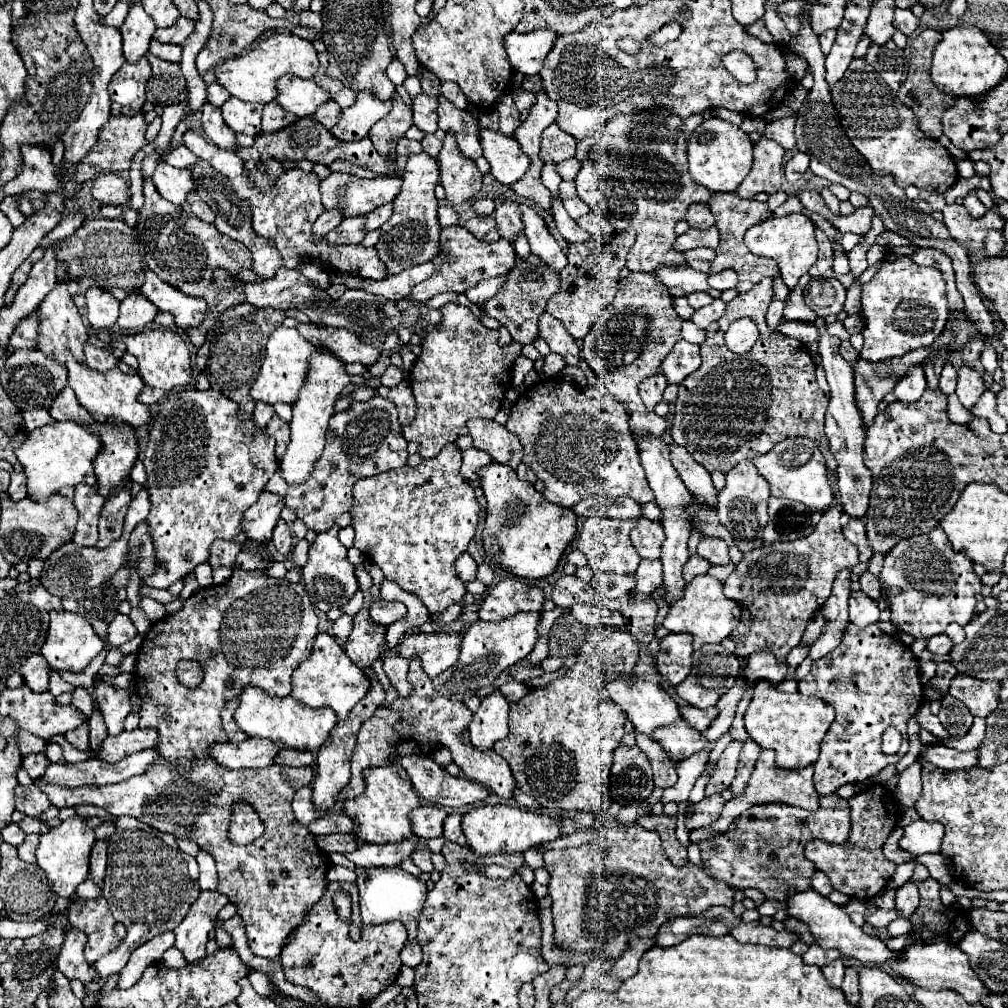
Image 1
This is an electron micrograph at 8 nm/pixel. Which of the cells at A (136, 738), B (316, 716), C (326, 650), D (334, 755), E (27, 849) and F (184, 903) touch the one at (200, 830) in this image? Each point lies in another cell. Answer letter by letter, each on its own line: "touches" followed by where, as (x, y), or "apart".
A: touches (158, 736)
B: touches (263, 689)
C: touches (302, 663)
D: touches (313, 776)
E: apart
F: touches (127, 815)

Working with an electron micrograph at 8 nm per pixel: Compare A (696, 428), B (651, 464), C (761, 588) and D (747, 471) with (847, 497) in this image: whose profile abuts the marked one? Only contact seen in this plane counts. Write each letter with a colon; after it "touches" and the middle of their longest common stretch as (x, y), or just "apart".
A: touches (826, 437)
B: apart
C: touches (841, 505)
D: apart

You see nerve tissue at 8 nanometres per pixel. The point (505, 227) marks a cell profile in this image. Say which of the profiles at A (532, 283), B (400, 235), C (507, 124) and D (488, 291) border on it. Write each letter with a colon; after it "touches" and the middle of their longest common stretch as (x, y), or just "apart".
A: apart
B: apart
C: apart
D: apart

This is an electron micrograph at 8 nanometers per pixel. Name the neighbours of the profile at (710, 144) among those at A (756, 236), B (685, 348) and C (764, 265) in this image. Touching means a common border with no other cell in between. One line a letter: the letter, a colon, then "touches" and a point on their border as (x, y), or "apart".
A: apart
B: apart
C: touches (724, 192)

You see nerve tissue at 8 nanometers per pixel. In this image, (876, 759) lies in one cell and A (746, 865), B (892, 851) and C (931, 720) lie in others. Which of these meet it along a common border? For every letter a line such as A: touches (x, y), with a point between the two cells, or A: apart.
A: touches (828, 794)
B: apart
C: touches (918, 707)

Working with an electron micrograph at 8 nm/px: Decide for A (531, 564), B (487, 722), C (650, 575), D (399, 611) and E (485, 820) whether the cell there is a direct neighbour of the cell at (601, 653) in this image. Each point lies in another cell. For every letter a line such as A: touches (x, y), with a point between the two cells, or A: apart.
A: apart
B: touches (507, 725)
C: apart
D: apart
E: touches (549, 811)

